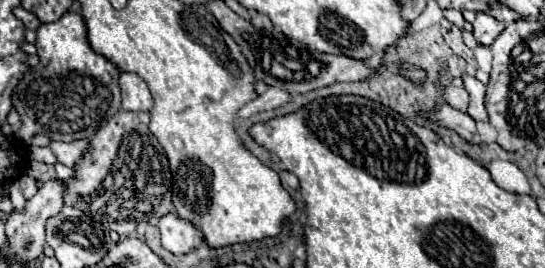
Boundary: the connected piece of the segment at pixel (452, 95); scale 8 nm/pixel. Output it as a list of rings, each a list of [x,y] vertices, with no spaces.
[[[454,78],[452,84],[448,84],[444,88],[444,100],[452,108],[456,108],[456,110],[462,110],[464,112],[468,108],[468,94],[466,94],[466,90],[462,86],[462,78]]]

